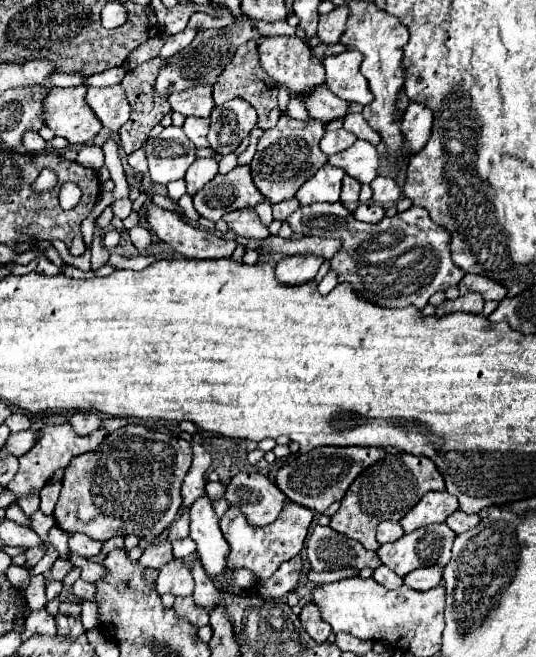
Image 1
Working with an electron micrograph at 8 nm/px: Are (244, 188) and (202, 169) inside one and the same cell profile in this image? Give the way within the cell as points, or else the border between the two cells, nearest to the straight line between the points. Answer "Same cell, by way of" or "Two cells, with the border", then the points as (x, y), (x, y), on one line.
Two cells, with the border (192, 197), (211, 182), (218, 173)

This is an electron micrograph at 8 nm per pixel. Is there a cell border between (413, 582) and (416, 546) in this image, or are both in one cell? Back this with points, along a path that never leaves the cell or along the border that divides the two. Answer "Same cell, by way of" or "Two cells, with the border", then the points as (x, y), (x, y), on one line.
Two cells, with the border (403, 577), (405, 577), (407, 574), (410, 574), (413, 570), (424, 568), (427, 566), (441, 565), (444, 567)

